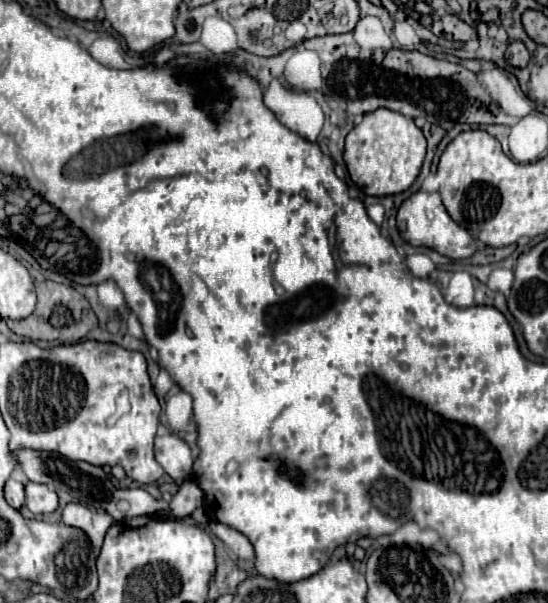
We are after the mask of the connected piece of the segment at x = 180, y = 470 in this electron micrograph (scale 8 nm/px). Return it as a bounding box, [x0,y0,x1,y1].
[155,433,193,481]

